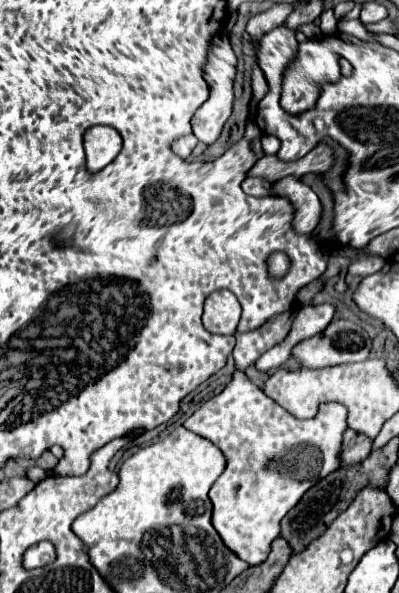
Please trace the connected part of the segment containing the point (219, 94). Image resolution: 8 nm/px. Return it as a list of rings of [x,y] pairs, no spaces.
[[[216,37],[212,41],[212,47],[208,49],[208,59],[204,65],[204,79],[210,87],[210,97],[208,101],[202,103],[202,107],[198,107],[198,111],[192,117],[192,133],[198,137],[198,141],[210,145],[218,139],[224,121],[230,117],[232,113],[232,101],[234,101],[234,93],[232,93],[232,83],[234,83],[234,75],[236,75],[236,55],[232,53],[232,47],[228,43],[228,39],[224,37]]]

